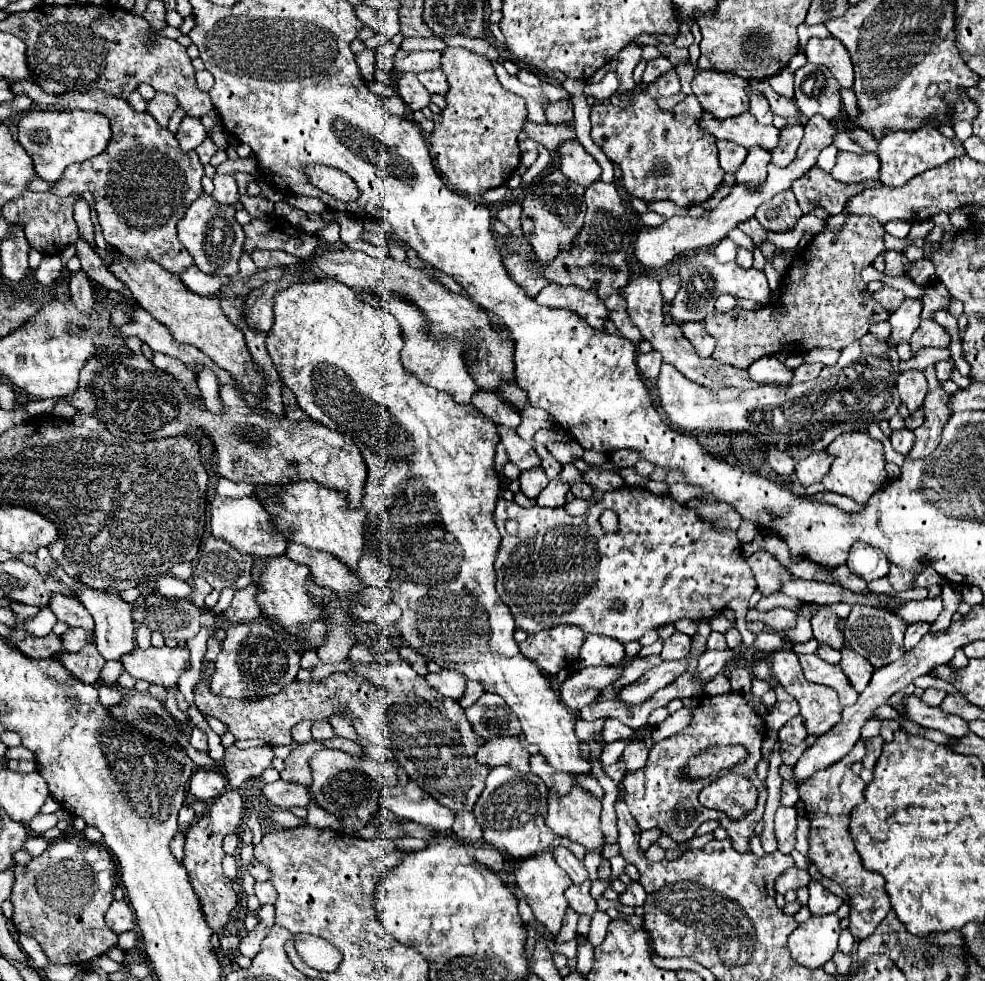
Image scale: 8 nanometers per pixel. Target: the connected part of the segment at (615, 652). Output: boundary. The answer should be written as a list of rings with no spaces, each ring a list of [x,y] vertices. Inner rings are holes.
[[[587,634],[579,664],[581,666],[619,666],[625,660],[625,648],[619,640],[611,640],[611,636],[595,636]]]

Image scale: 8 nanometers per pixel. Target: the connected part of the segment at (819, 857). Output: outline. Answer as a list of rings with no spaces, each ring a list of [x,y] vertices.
[[[859,738],[855,748],[843,760],[835,762],[831,768],[815,772],[807,782],[799,786],[799,796],[805,802],[805,810],[811,820],[811,834],[809,834],[811,860],[815,862],[815,866],[823,876],[837,882],[849,894],[851,898],[849,930],[855,940],[867,938],[891,910],[891,902],[887,900],[887,890],[883,888],[883,876],[863,868],[861,856],[849,832],[851,810],[863,802],[863,792],[867,786],[859,776],[851,772],[851,764],[855,760],[863,760],[863,756],[867,754],[867,740],[869,738]]]

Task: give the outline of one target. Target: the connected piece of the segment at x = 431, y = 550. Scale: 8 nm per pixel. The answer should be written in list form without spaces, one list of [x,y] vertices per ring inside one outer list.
[[[335,278],[299,282],[299,284],[293,284],[291,288],[281,290],[281,292],[275,294],[275,324],[267,334],[267,352],[273,358],[275,368],[281,372],[283,384],[297,396],[297,402],[299,402],[301,410],[307,412],[309,418],[313,418],[313,420],[329,426],[329,428],[335,428],[339,432],[349,434],[351,440],[359,446],[359,450],[363,454],[363,460],[369,468],[367,482],[365,482],[363,510],[369,514],[367,516],[365,548],[367,548],[367,552],[373,552],[373,562],[359,562],[359,578],[365,584],[371,584],[371,586],[377,584],[377,586],[389,586],[393,590],[397,590],[395,592],[395,604],[401,608],[401,616],[399,616],[399,620],[393,622],[393,626],[399,628],[403,640],[411,648],[421,652],[427,660],[435,660],[441,668],[457,670],[463,676],[467,676],[469,680],[481,682],[487,692],[497,692],[507,702],[507,706],[517,714],[527,742],[535,744],[539,748],[539,754],[555,770],[563,770],[573,778],[579,776],[579,774],[591,776],[591,764],[581,756],[581,750],[579,750],[581,742],[577,740],[575,730],[573,730],[575,714],[569,708],[565,708],[565,704],[559,702],[559,696],[553,692],[553,688],[549,684],[549,678],[543,676],[541,668],[519,652],[519,646],[513,638],[513,632],[515,632],[513,616],[511,616],[509,608],[503,604],[503,600],[499,598],[499,594],[495,592],[495,580],[497,578],[495,578],[495,570],[493,570],[493,560],[495,560],[501,536],[499,536],[499,530],[493,522],[493,508],[495,508],[495,502],[499,498],[499,478],[497,478],[495,464],[493,464],[495,448],[499,444],[499,434],[493,426],[493,420],[489,416],[485,416],[483,412],[479,412],[473,404],[455,404],[451,400],[451,394],[429,388],[423,382],[419,382],[413,374],[405,372],[403,366],[401,366],[401,360],[399,360],[401,348],[403,348],[403,338],[401,338],[401,328],[395,322],[395,318],[389,312],[385,312],[383,308],[373,308],[373,306],[365,304],[361,298],[357,298],[357,292],[353,288],[347,288],[343,282],[339,282]]]

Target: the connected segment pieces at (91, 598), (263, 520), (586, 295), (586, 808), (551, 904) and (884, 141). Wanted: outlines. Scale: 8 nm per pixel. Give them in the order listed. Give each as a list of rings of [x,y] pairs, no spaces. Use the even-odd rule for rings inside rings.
[[[55,566],[53,570],[49,570],[49,576],[53,576],[55,580],[61,580],[61,584],[67,584],[71,590],[75,590],[77,598],[91,612],[91,616],[95,620],[95,644],[97,644],[97,650],[103,654],[105,660],[119,660],[123,654],[127,654],[127,652],[131,652],[135,648],[135,644],[133,644],[135,626],[133,626],[133,618],[131,618],[133,604],[123,602],[119,598],[119,594],[115,594],[115,592],[93,590],[89,586],[83,586],[73,576],[67,576],[67,572],[63,572],[59,566]]]
[[[215,496],[215,500],[211,502],[211,534],[219,540],[227,540],[233,548],[237,548],[243,554],[261,556],[261,558],[281,556],[285,554],[287,548],[287,538],[271,524],[269,512],[253,496],[249,498]]]
[[[549,284],[533,300],[539,306],[547,306],[547,308],[567,308],[567,310],[579,314],[589,326],[593,326],[597,330],[603,328],[603,320],[607,318],[605,304],[593,292],[587,292],[579,286]]]
[[[573,786],[567,796],[549,792],[549,814],[545,824],[559,836],[583,844],[587,850],[601,850],[605,836],[599,828],[601,802],[581,786]]]
[[[541,852],[539,856],[529,856],[527,860],[523,860],[523,864],[517,866],[515,870],[515,878],[517,878],[517,886],[521,888],[521,892],[527,898],[527,904],[531,906],[535,918],[545,926],[545,930],[549,930],[553,936],[561,930],[561,920],[565,916],[565,908],[567,908],[567,898],[565,898],[565,888],[567,884],[571,884],[571,878],[567,876],[567,872],[563,872],[563,868],[559,868],[559,864],[555,862],[551,852]]]
[[[927,124],[919,128],[919,132],[887,132],[879,140],[879,160],[881,160],[881,176],[879,180],[885,186],[903,186],[913,176],[927,172],[935,166],[941,166],[953,158],[963,158],[963,142],[959,138],[947,138],[935,127]]]

